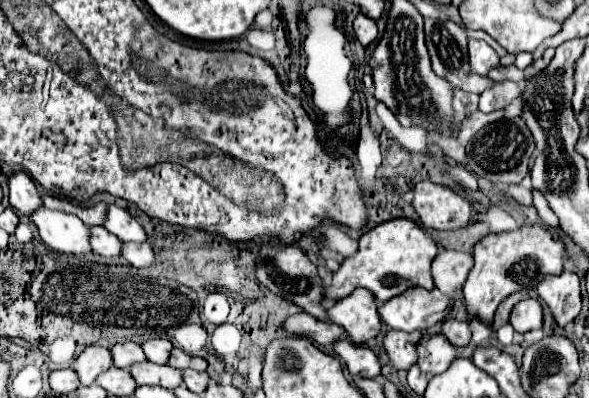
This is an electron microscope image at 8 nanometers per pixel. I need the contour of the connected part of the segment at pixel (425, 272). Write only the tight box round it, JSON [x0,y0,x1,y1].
[325,218,437,300]

